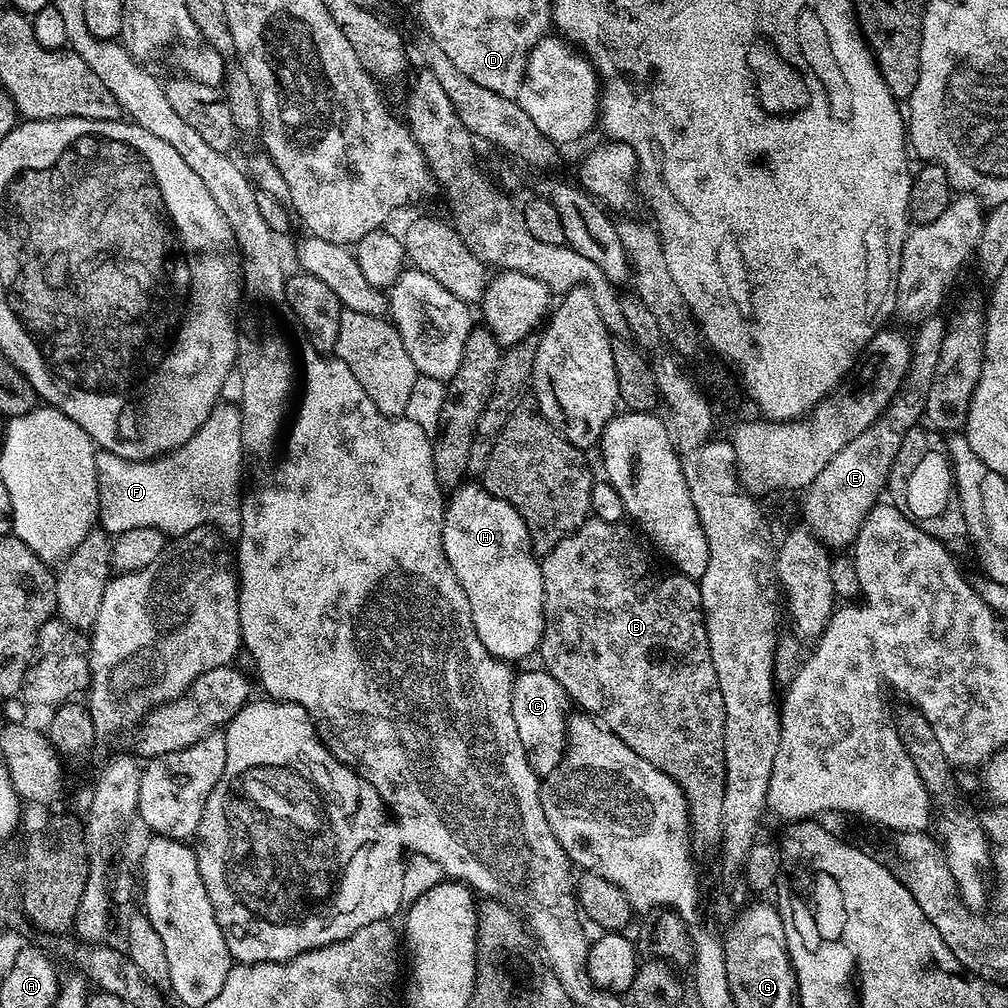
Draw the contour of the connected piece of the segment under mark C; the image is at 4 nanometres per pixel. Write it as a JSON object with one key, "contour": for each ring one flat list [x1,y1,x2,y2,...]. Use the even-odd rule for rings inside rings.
{"contour":[[536,668,529,672,515,673,512,682,512,705,514,726,518,726,518,738,522,738,522,746,528,755,530,766,537,776,543,778,548,776,550,770,554,770,554,766,558,766,558,762,564,757,564,746,568,742,568,722,566,711,564,712,564,688,550,673]]}

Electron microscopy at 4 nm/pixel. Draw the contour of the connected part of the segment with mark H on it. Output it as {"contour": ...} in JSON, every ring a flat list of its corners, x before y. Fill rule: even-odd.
{"contour":[[461,483,447,497,446,507,444,509,444,525,442,526,442,546,444,547,444,553,454,570,454,574,458,578,458,582,462,586,462,590,466,590,466,598,470,602,470,614,474,618,474,630,478,634,478,638,482,638,482,646,486,646,486,650,490,655,495,656,498,660,505,662,524,660,531,652,533,655,539,649,540,640,544,637,544,591,542,590,541,561,538,559,536,553,532,551,532,543,528,537,526,522,522,522,518,510,514,510,514,506,510,506,510,502,506,502,502,498,494,498,494,494,487,492,483,483,468,483]]}

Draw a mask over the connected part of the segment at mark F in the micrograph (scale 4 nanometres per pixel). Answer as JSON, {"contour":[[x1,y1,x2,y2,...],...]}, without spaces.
{"contour":[[217,403,206,422,202,422,199,430,185,444,173,452,165,452,155,460,127,460,118,458,118,454,97,451,96,478,100,499,98,524,105,533,119,534,135,528,154,528,163,532,165,537,175,538,185,536,195,528,209,526,217,530,239,529,242,481,246,476,242,422,239,407,235,403,224,403]]}

